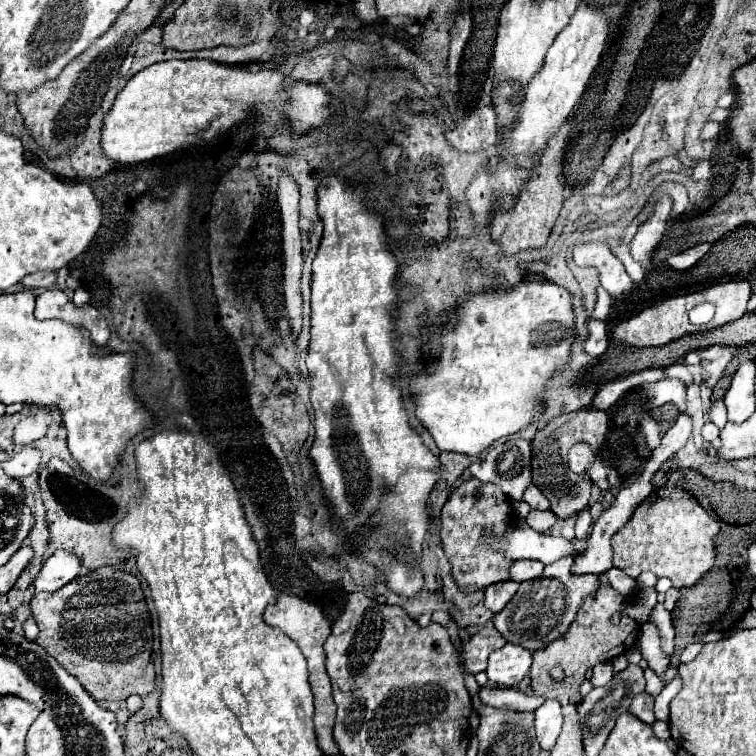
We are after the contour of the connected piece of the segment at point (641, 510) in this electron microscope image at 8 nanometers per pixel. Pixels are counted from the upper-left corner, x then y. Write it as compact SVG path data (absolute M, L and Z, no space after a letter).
M673 473L667 485L655 489L633 513L631 521L615 533L613 539L613 565L619 567L629 577L637 579L643 571L653 571L657 577L669 577L673 587L689 587L695 585L709 569L715 565L715 537L717 537L717 521L713 521L707 511L697 503L697 499L679 485L679 473Z

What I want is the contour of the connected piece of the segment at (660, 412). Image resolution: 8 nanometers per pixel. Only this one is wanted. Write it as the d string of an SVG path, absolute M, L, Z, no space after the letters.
M663 405L663 407L655 408L653 411L650 411L651 417L657 421L657 425L659 425L659 421L662 422L662 431L661 433L665 433L673 423L675 423L675 419L677 419L677 415L679 415L679 411L677 411L677 407L675 405Z

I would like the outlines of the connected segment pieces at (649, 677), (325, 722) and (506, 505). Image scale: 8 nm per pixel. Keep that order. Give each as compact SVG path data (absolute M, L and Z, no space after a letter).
M650 668L646 669L646 687L645 692L651 696L657 696L663 689L663 684L659 677Z
M289 593L277 595L277 601L265 609L265 621L267 621L267 625L283 629L297 643L297 647L303 651L307 665L309 665L309 683L311 683L311 689L313 689L313 695L315 695L313 723L315 723L315 733L317 733L317 745L321 747L321 751L325 755L337 755L339 749L337 749L333 735L331 735L333 733L333 721L335 721L335 703L333 703L333 697L331 697L331 683L329 683L329 675L325 671L325 651L323 651L323 643L331 635L329 621L325 619L323 611L317 605L305 601L297 595L289 595Z
M469 479L469 481L463 481L449 495L447 503L443 505L443 513L441 513L441 523L443 523L441 525L441 543L443 543L443 551L449 559L449 563L453 567L453 577L455 577L459 589L479 591L493 583L509 579L511 561L487 545L483 531L487 527L501 537L503 531L511 525L511 521L513 521L511 503L499 489L499 485Z

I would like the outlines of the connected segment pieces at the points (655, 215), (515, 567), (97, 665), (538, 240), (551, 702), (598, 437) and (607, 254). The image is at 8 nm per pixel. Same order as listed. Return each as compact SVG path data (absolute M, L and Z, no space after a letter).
M671 197L659 199L653 213L637 229L637 233L635 233L633 241L631 241L631 255L645 269L653 267L653 249L657 247L657 243L661 241L661 237L665 233L667 219L669 219L669 213L671 213L671 205L673 205Z
M521 559L521 561L515 561L511 565L511 579L515 581L525 581L525 579L533 579L533 577L539 577L543 573L543 563L539 561L529 561L529 559Z
M99 567L77 577L55 593L37 593L31 599L31 613L39 627L35 643L75 675L97 701L121 701L129 695L149 695L155 691L157 673L151 653L157 613L149 609L141 581L135 575L119 567Z
M573 115L567 119L567 125L563 125L563 129L559 129L559 133L555 133L555 137L551 137L551 141L547 143L547 149L543 149L543 153L539 153L539 165L535 165L535 173L531 173L531 181L527 181L527 185L523 187L523 193L519 193L519 201L511 207L511 213L501 213L499 217L493 219L491 225L491 237L493 241L497 241L501 245L501 255L513 255L521 249L527 247L543 247L547 243L547 237L559 217L563 199L565 199L565 177L563 177L563 153L571 135L571 119Z
M547 699L537 711L535 711L535 731L537 741L543 749L551 749L559 737L561 731L561 705L555 699Z
M573 411L563 413L547 421L543 429L539 429L531 441L531 471L533 471L533 485L537 485L543 495L551 503L551 511L559 519L575 517L583 507L589 505L589 493L591 493L591 481L587 477L577 475L567 465L567 453L575 443L589 441L593 449L599 449L607 437L607 429L611 429L611 415L605 411Z
M589 241L589 243L575 245L573 247L573 261L579 265L593 265L599 271L601 285L615 299L633 289L633 283L623 267L623 263L601 241Z

